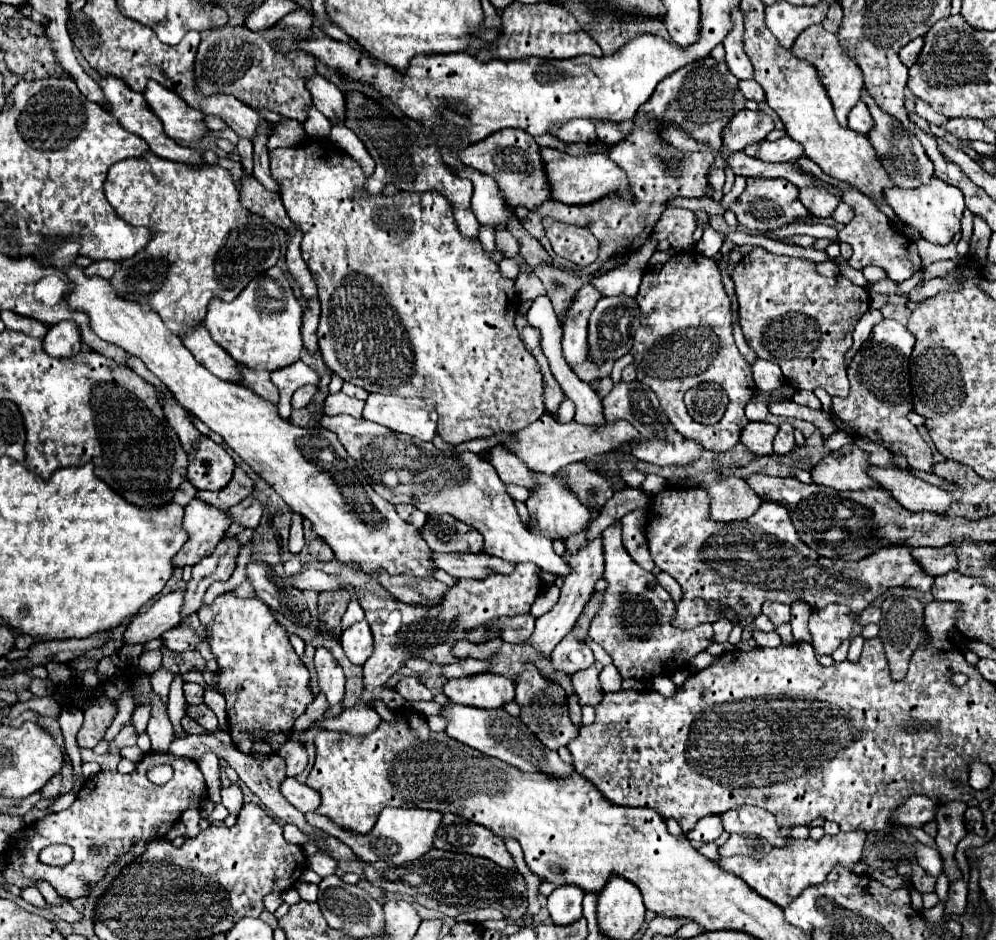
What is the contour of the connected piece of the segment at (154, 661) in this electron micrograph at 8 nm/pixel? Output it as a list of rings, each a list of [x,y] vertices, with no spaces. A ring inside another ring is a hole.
[[[155,650],[155,652],[143,652],[141,658],[139,658],[139,668],[147,674],[153,674],[157,668],[161,666],[161,652]]]

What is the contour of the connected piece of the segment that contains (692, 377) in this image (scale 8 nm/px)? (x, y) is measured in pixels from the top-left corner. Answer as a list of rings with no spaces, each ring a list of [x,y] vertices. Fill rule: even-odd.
[[[685,250],[675,254],[661,272],[647,270],[637,294],[641,326],[633,336],[633,366],[637,380],[647,384],[659,398],[671,424],[685,436],[703,444],[711,452],[727,452],[739,442],[743,426],[749,422],[745,404],[755,396],[751,366],[739,354],[731,328],[731,300],[723,288],[717,262]],[[699,382],[717,382],[729,394],[729,410],[719,424],[697,424],[683,406],[687,388]]]

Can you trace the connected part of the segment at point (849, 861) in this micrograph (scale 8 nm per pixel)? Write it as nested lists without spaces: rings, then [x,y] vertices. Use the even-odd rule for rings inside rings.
[[[861,830],[855,832],[839,832],[835,836],[825,834],[821,840],[795,840],[791,838],[787,848],[773,848],[765,858],[755,860],[751,856],[733,856],[721,858],[719,866],[725,872],[735,872],[735,876],[743,878],[755,892],[765,896],[767,900],[775,902],[777,906],[785,908],[795,896],[799,896],[805,888],[815,886],[827,878],[835,864],[853,872],[853,866],[861,862],[861,852],[867,834]]]

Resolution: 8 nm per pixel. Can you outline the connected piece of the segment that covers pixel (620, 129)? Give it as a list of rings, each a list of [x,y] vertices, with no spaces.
[[[593,120],[593,124],[597,138],[605,144],[617,144],[623,136],[627,136],[627,132],[631,132],[631,128],[635,128],[633,120],[629,120],[629,124],[597,124],[597,120]]]

